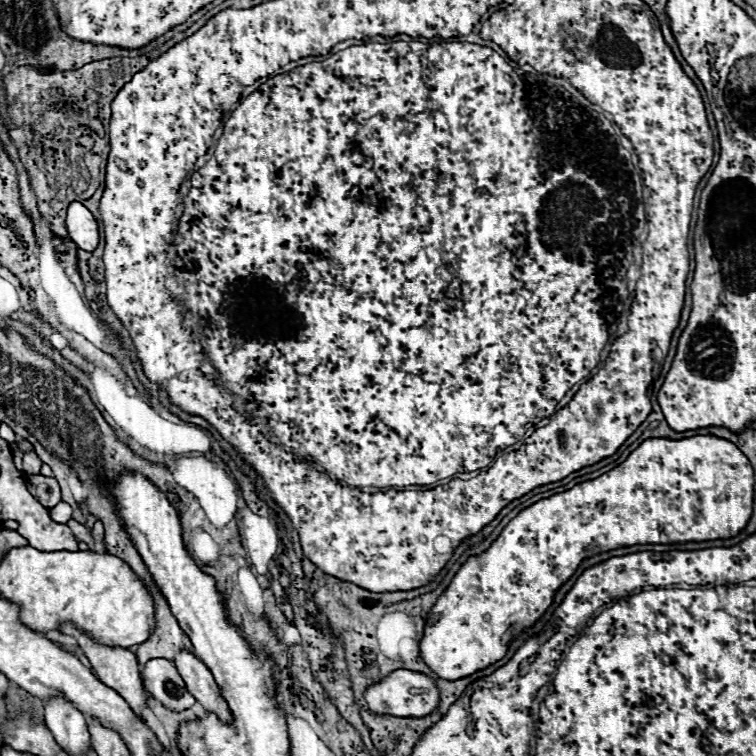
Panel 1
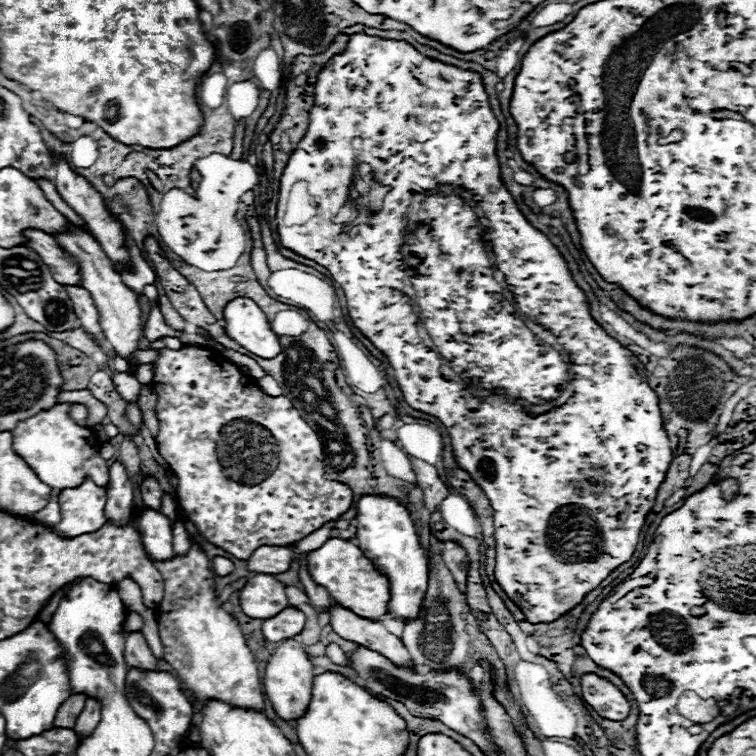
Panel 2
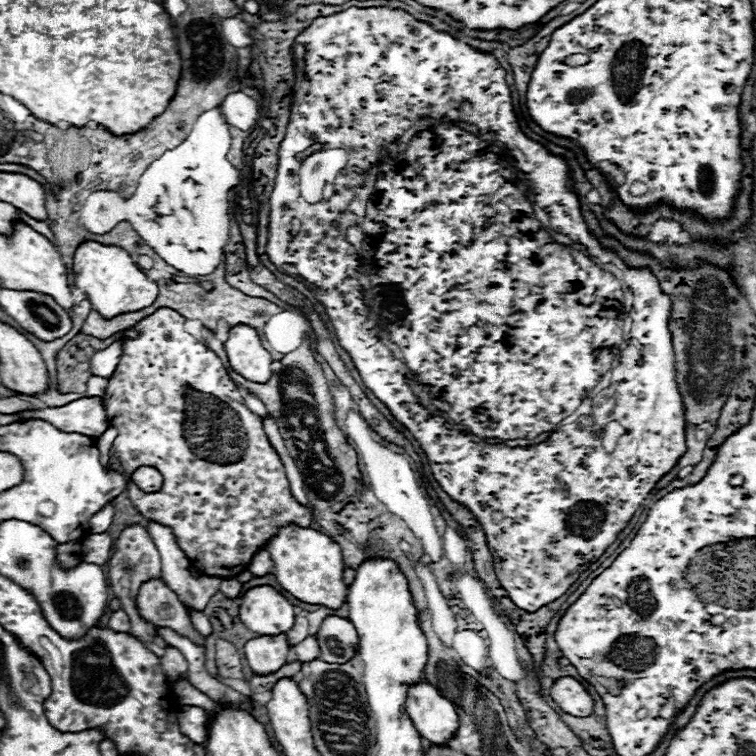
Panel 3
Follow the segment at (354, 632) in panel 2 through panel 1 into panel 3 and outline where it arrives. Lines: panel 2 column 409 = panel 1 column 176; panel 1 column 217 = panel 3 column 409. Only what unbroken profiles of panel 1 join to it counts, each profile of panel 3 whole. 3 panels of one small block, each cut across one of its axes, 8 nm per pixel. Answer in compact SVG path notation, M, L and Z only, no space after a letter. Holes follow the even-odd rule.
M428 682L408 686L406 712L420 736L434 744L448 744L448 738L458 728L458 714L452 702Z

